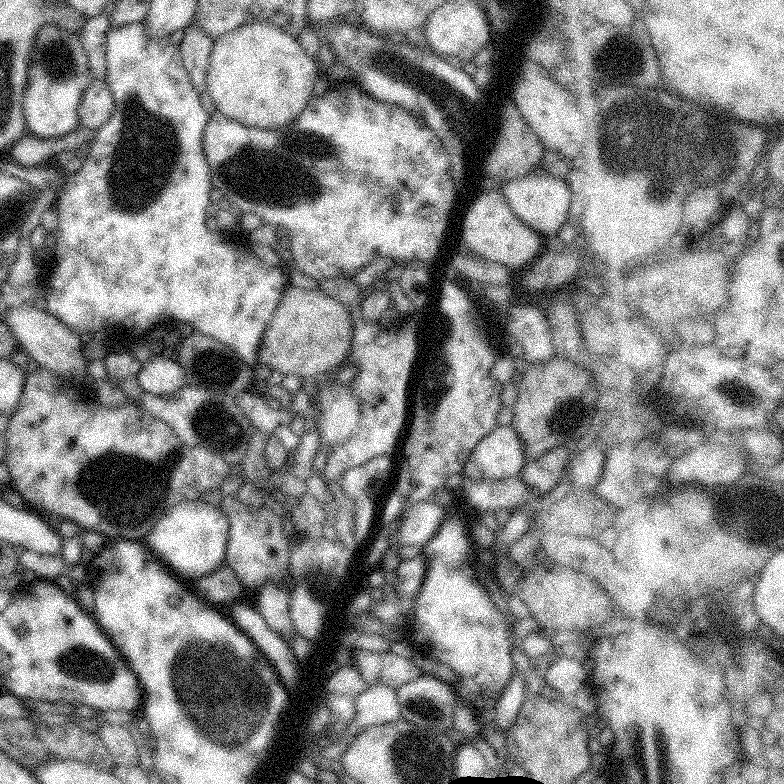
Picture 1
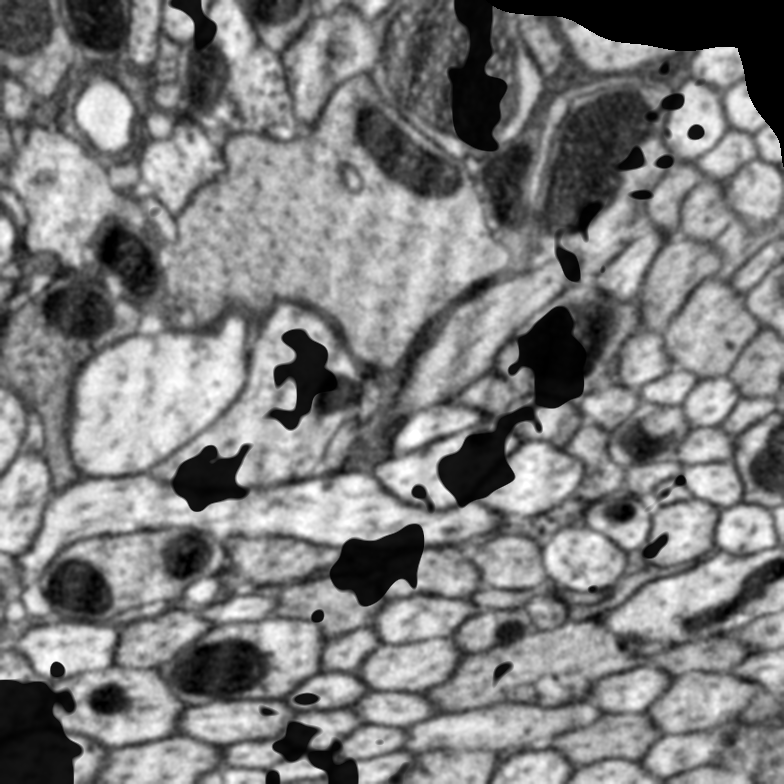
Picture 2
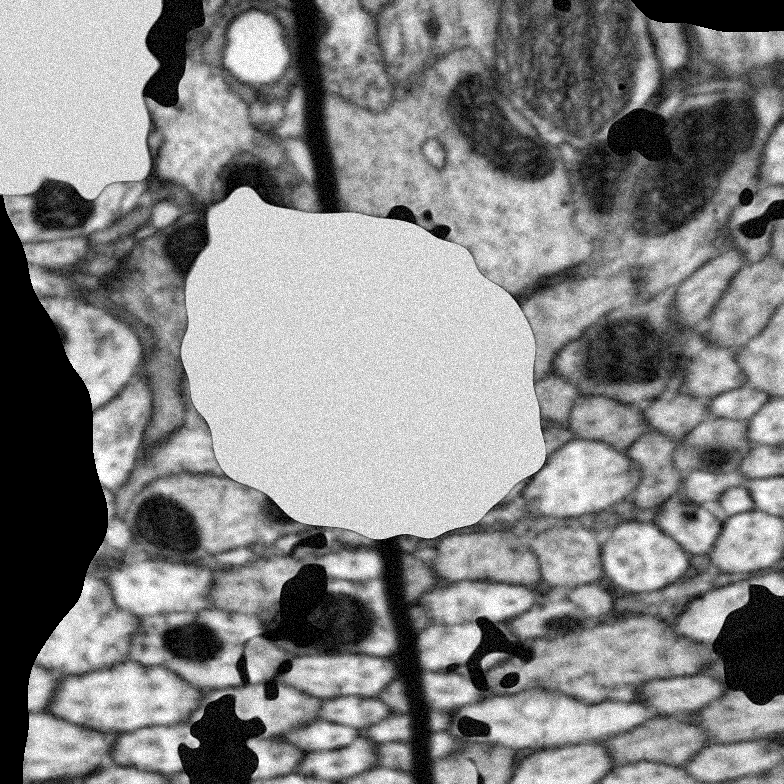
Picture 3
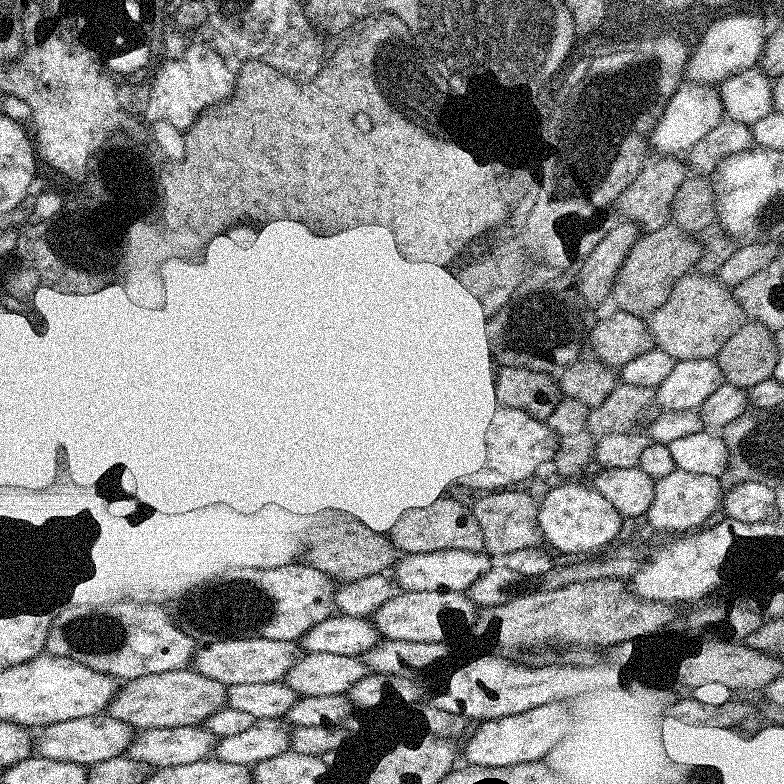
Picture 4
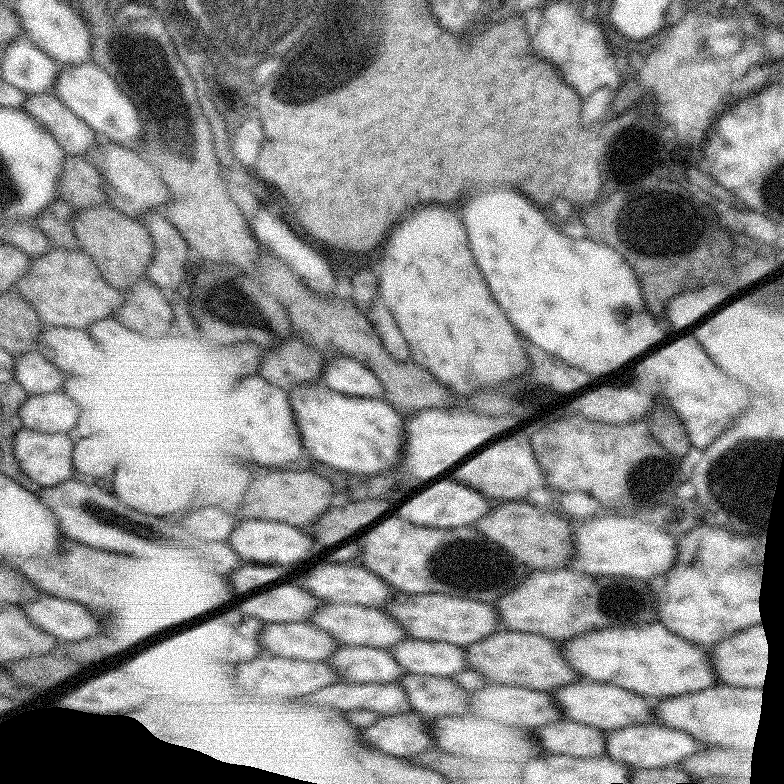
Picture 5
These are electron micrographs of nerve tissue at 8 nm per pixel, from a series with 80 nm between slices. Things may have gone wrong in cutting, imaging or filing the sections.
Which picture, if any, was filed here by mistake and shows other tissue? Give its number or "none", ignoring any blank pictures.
1

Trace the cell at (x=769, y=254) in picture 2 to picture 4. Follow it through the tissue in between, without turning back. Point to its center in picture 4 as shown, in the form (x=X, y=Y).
(x=745, y=262)

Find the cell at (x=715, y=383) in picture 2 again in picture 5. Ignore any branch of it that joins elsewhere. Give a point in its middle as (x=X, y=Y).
(x=71, y=351)

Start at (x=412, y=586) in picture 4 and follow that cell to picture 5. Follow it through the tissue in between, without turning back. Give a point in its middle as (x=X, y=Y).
(x=266, y=542)

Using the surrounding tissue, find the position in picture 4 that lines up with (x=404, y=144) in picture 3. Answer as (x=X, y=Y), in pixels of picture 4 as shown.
(x=333, y=116)

